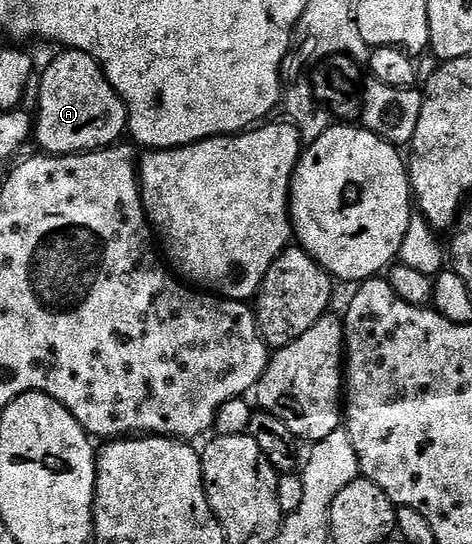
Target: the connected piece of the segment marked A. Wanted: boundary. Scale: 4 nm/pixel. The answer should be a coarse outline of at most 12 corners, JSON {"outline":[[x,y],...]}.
{"outline":[[85,52],[39,82],[33,142],[47,156],[116,145],[127,108]]}

